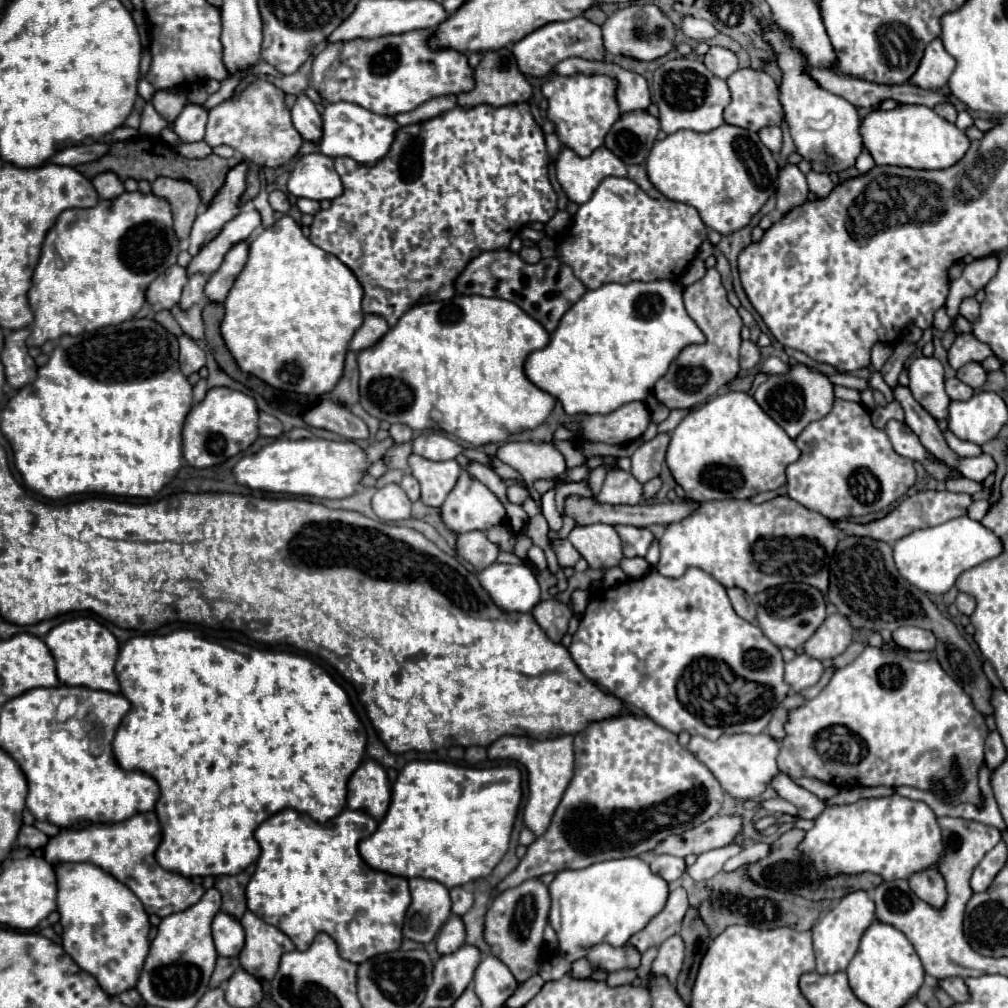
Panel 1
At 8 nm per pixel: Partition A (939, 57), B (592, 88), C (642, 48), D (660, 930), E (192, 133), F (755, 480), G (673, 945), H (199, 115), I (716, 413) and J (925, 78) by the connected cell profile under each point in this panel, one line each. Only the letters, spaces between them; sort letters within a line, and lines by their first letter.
A J
B
C
D
E H
F I
G

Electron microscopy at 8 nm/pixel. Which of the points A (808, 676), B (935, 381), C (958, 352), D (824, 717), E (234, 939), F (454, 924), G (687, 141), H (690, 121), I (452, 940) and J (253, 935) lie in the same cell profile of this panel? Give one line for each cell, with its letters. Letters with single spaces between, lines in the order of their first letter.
A
B
C
D
E
F I
G
H
J

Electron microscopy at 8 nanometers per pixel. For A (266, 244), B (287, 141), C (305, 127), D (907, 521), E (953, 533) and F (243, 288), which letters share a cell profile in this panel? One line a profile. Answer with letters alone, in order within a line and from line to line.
A F
B
C
D
E

